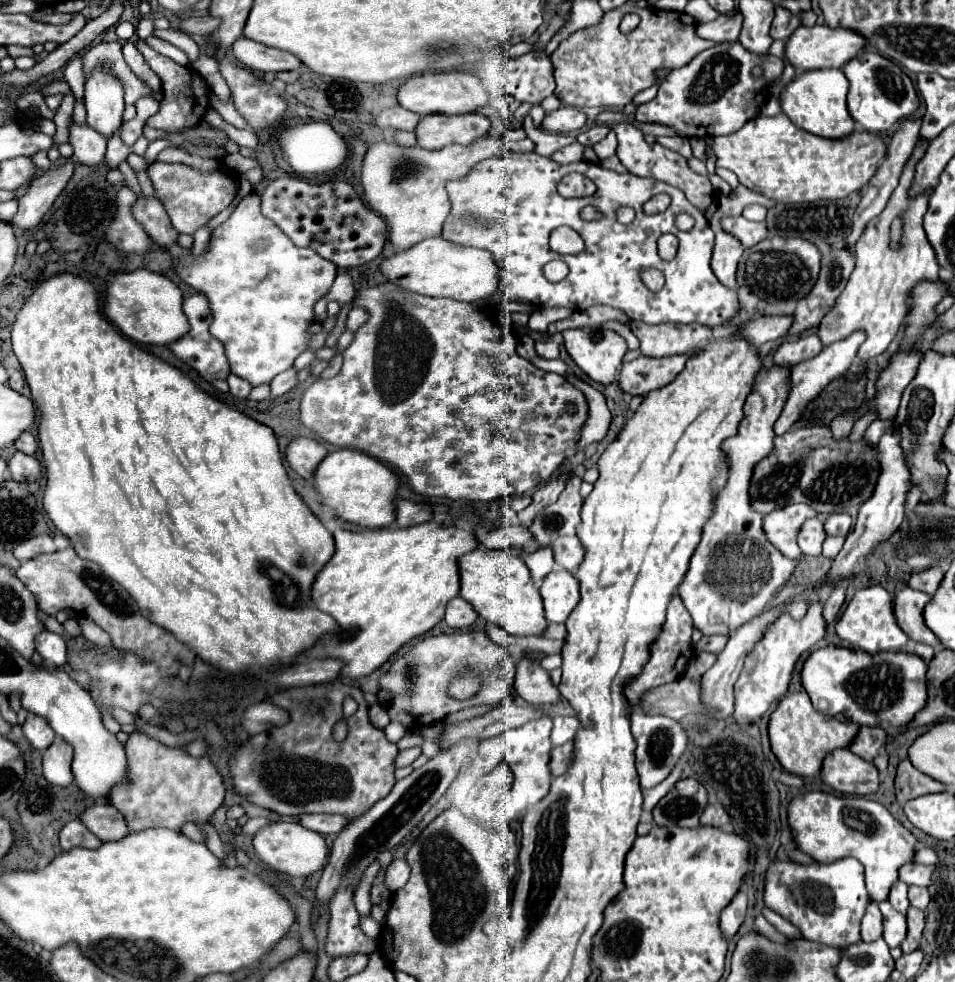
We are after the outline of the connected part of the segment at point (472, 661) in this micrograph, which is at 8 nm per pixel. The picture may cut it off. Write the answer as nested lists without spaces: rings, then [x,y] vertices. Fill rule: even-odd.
[[[484,631],[450,633],[424,637],[410,647],[408,653],[400,655],[380,677],[380,687],[392,693],[388,715],[394,723],[402,723],[408,729],[426,727],[442,721],[446,715],[472,705],[498,705],[512,693],[514,683],[514,661],[500,645],[496,645]],[[470,667],[482,677],[482,691],[466,701],[450,701],[446,697],[446,685],[452,675]]]

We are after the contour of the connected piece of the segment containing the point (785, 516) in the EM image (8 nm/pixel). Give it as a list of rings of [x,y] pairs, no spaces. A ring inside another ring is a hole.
[[[794,503],[784,509],[772,511],[764,517],[764,535],[778,551],[782,551],[784,557],[796,559],[802,553],[796,545],[796,533],[800,525],[810,517],[816,517],[816,511],[812,511],[804,503]]]

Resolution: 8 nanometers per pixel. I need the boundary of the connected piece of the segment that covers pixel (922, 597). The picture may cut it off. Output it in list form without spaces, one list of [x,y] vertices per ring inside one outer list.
[[[904,587],[894,593],[894,615],[900,625],[900,629],[912,639],[912,641],[922,641],[932,647],[938,647],[936,635],[924,625],[922,619],[922,609],[930,601],[930,595],[922,591],[914,591],[910,587]]]

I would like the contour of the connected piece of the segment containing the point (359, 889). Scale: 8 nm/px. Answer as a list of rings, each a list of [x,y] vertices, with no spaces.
[[[375,860],[364,872],[362,879],[354,890],[354,903],[360,916],[370,913],[373,906],[370,899],[370,889],[374,882],[375,876],[380,870],[378,860]]]

